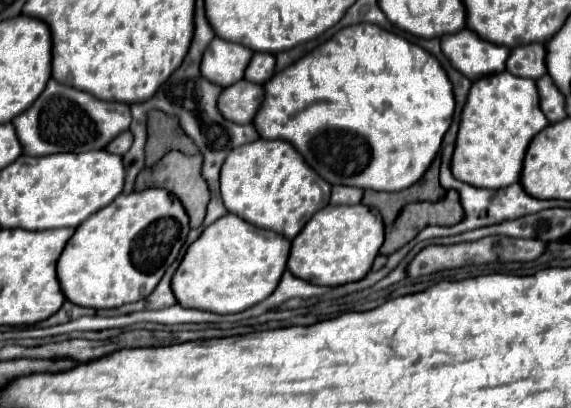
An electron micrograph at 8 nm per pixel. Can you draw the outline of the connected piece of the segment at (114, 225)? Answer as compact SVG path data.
M147 188L141 192L119 194L109 206L101 208L97 214L89 216L81 226L77 226L73 238L67 242L63 254L57 262L57 276L63 294L73 304L101 304L91 308L119 308L129 302L145 300L161 282L165 270L177 260L189 234L189 216L177 198L173 198L163 188Z

